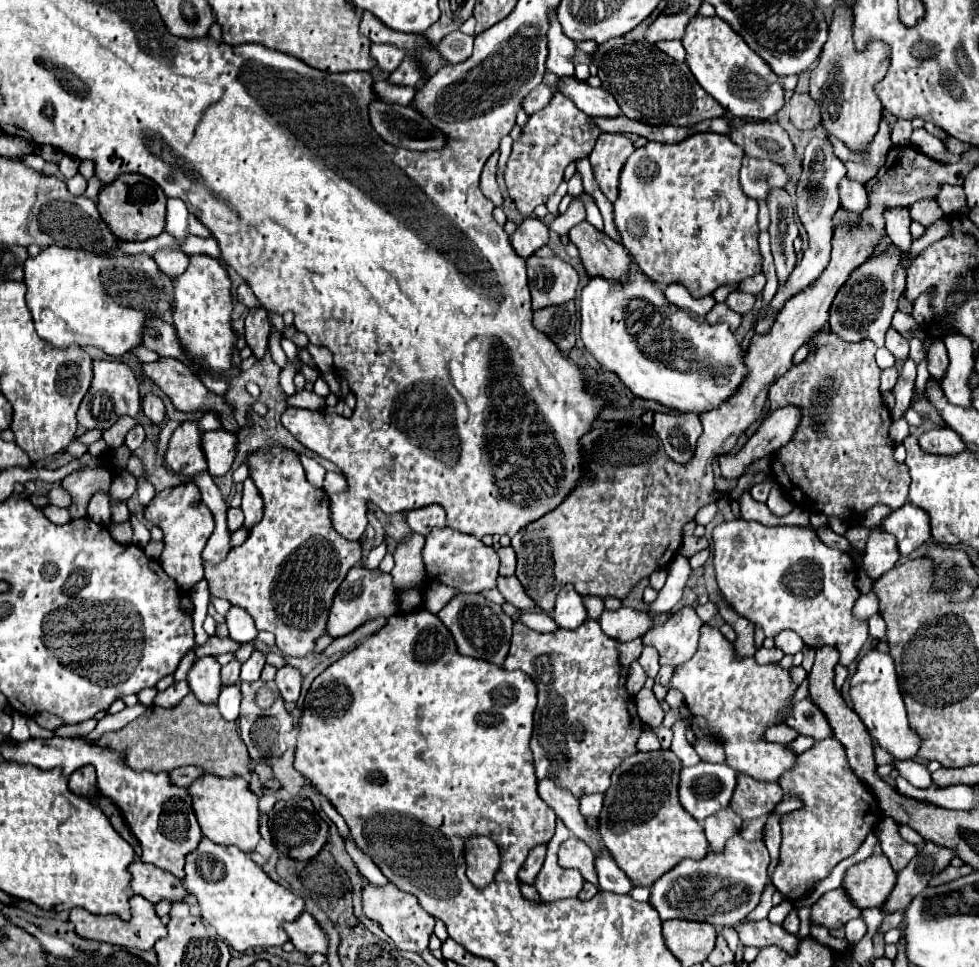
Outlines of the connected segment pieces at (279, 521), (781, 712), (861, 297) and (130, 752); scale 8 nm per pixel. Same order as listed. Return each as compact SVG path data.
M275 443L251 453L247 463L251 467L251 479L265 501L265 515L249 531L247 541L229 551L225 561L219 565L205 563L205 579L215 597L223 597L233 605L247 609L257 629L271 631L277 637L277 647L285 657L307 657L315 651L315 641L325 635L329 605L333 605L335 591L343 583L347 571L361 563L361 543L345 541L345 537L333 529L329 517L329 497L323 489L313 487L305 479L303 465L295 451Z
M703 625L695 655L685 661L685 665L677 665L671 685L685 695L685 705L691 715L707 721L711 735L723 743L727 755L725 763L737 773L747 773L757 781L775 783L797 763L797 753L787 745L765 739L767 727L785 723L793 711L791 699L797 683L779 663L759 665L753 657L737 659L733 643L727 641L717 627Z
M897 247L887 249L885 255L865 261L857 267L847 283L839 289L837 297L831 305L831 331L837 333L843 341L857 343L857 341L873 341L877 347L885 343L885 331L891 325L893 313L897 309L897 299L905 289L905 269L899 265L901 253Z
M193 693L183 697L175 707L151 705L143 715L115 733L105 733L97 745L127 751L127 763L131 769L141 771L173 771L181 765L199 765L205 773L219 777L245 777L253 773L253 759L249 757L245 743L237 733L235 723L223 721L215 705L199 703Z

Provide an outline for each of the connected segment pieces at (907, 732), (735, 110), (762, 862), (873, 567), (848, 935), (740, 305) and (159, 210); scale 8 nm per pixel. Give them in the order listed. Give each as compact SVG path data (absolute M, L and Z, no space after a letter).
M871 649L867 651L859 661L855 675L851 677L851 689L849 689L853 711L861 717L865 727L869 729L869 735L887 749L897 759L913 759L919 749L919 737L909 729L903 697L899 691L899 679L895 673L895 665L889 653Z
M691 17L685 29L683 47L687 51L687 65L699 85L733 117L767 121L783 107L783 87L779 77L721 17Z
M739 835L731 837L721 855L707 853L705 859L685 859L669 873L659 877L651 889L649 903L659 911L663 921L667 919L689 919L705 921L713 927L735 925L743 921L759 903L761 891L767 883L769 851L763 841L747 843Z
M879 527L869 529L869 539L867 539L865 557L863 557L865 573L873 579L879 579L885 571L895 567L897 559L899 559L899 551L897 551L895 537L885 533Z
M857 917L857 919L853 919L853 921L849 921L849 923L845 925L845 939L847 939L851 945L859 943L865 933L867 933L867 925L865 925L865 921L863 921L861 917Z
M731 291L729 297L725 299L725 305L737 313L747 313L753 309L753 303L755 303L755 297L753 295L747 295L747 293L741 293L741 291Z
M123 173L117 181L103 185L97 197L97 207L109 229L123 241L145 241L157 237L165 229L165 193L163 189L149 181L145 175Z

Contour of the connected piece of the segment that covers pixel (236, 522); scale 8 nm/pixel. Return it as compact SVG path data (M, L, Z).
M239 507L227 511L227 525L229 525L229 531L237 531L243 525L243 511Z

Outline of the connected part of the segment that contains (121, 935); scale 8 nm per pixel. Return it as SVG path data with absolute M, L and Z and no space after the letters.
M133 895L129 899L131 903L131 919L129 921L121 921L117 915L93 915L89 911L83 911L81 907L73 907L71 909L71 915L69 915L69 921L73 921L75 925L75 931L85 937L85 939L95 939L95 941L105 941L105 943L113 943L113 945L121 945L121 947L127 947L127 949L153 949L155 941L165 937L167 935L167 927L161 923L159 915L155 913L155 905L151 901L147 901L145 897L141 895Z

